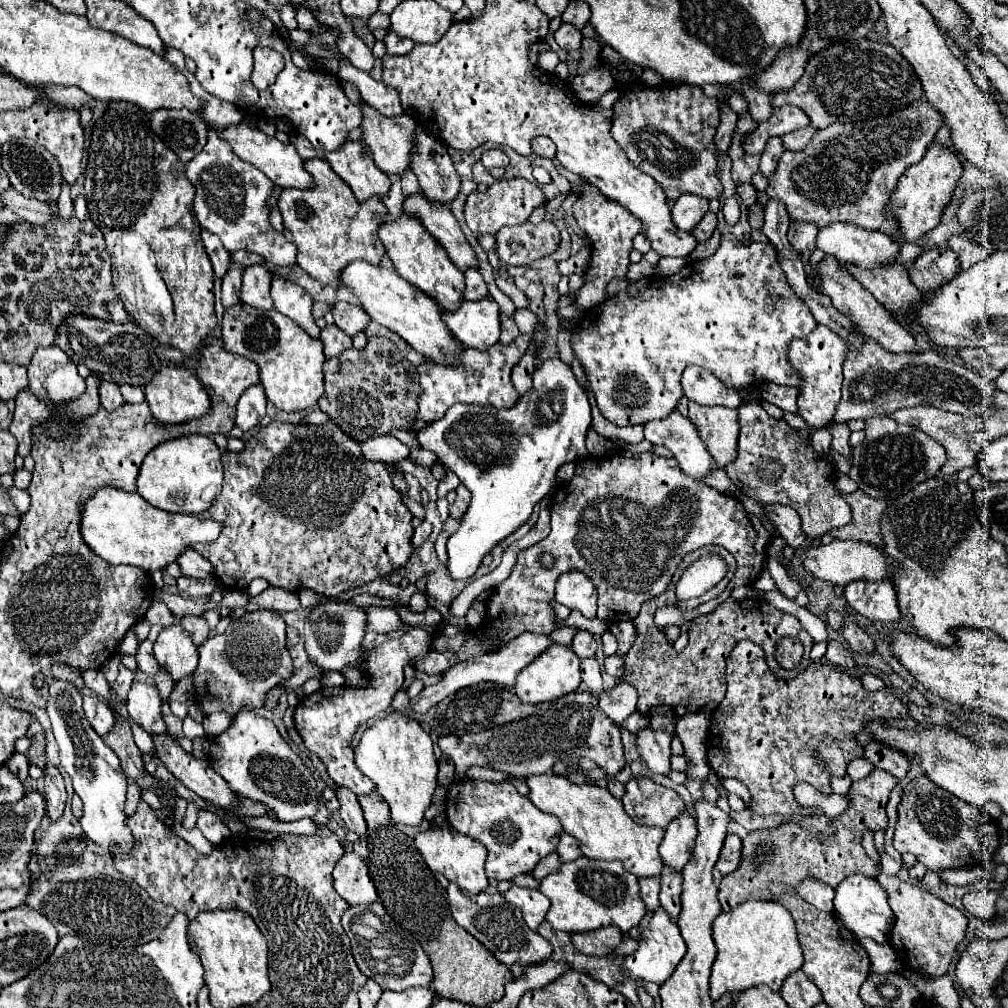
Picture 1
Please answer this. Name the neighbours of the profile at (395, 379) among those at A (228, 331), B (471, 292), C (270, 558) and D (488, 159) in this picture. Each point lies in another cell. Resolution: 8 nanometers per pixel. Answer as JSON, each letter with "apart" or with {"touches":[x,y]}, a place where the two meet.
{"A":{"touches":[323,382]},"B":"apart","C":{"touches":[344,430]},"D":"apart"}

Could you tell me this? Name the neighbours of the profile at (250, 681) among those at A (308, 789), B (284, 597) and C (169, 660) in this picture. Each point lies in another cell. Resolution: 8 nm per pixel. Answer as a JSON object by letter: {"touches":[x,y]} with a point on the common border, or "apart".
{"A":{"touches":[244,707]},"B":{"touches":[268,609]},"C":{"touches":[198,660]}}

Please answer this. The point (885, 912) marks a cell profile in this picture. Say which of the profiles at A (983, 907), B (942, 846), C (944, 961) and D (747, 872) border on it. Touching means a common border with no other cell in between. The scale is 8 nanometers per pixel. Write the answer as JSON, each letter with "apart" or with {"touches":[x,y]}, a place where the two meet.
{"A":"apart","B":"apart","C":{"touches":[885,895]},"D":{"touches":[855,874]}}

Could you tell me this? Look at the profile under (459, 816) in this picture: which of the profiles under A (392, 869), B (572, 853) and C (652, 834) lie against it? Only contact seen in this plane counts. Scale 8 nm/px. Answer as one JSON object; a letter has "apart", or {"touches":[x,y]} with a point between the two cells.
{"A":"apart","B":{"touches":[558,841]},"C":{"touches":[547,812]}}

